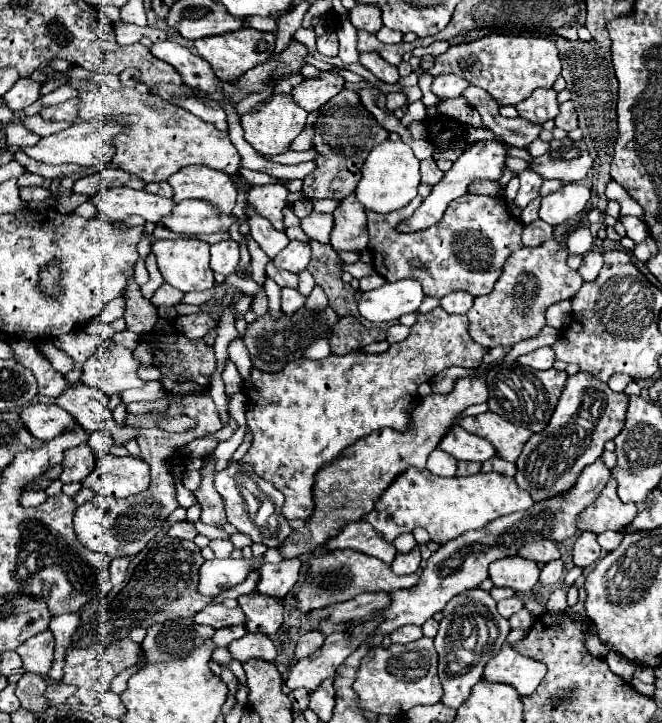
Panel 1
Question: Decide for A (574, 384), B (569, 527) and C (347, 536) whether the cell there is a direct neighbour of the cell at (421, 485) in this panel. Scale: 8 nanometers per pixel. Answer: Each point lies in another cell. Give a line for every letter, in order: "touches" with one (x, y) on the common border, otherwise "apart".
A: touches (522, 489)
B: touches (488, 523)
C: touches (376, 531)

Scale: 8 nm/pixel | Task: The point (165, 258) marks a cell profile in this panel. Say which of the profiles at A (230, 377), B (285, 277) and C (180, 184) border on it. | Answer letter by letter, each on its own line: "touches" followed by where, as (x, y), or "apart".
A: apart
B: apart
C: apart

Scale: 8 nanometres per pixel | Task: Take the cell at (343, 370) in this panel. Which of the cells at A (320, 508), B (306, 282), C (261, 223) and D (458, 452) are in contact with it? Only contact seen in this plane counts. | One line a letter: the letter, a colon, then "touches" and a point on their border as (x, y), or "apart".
A: touches (354, 443)
B: apart
C: apart
D: apart

